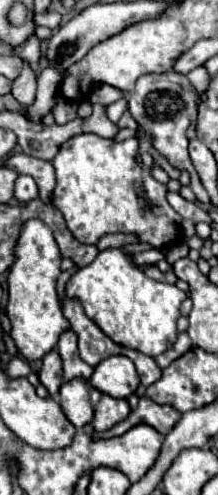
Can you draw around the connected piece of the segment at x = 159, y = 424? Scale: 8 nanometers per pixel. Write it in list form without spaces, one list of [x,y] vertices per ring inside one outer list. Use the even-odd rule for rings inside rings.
[[[140,397],[138,407],[122,423],[114,425],[112,429],[108,429],[104,433],[96,433],[94,437],[118,437],[118,435],[124,435],[128,429],[132,429],[138,423],[146,423],[146,425],[154,427],[160,435],[168,435],[180,417],[182,417],[182,413],[176,411],[174,407],[158,405],[148,397]]]

